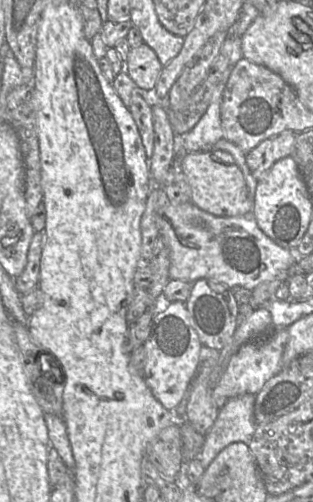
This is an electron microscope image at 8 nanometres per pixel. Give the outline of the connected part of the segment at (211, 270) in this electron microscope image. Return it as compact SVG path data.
M158 190L156 223L170 251L170 279L188 283L208 279L251 291L296 261L289 249L277 244L259 228L251 212L237 217L215 216L192 202L173 204L163 190Z

